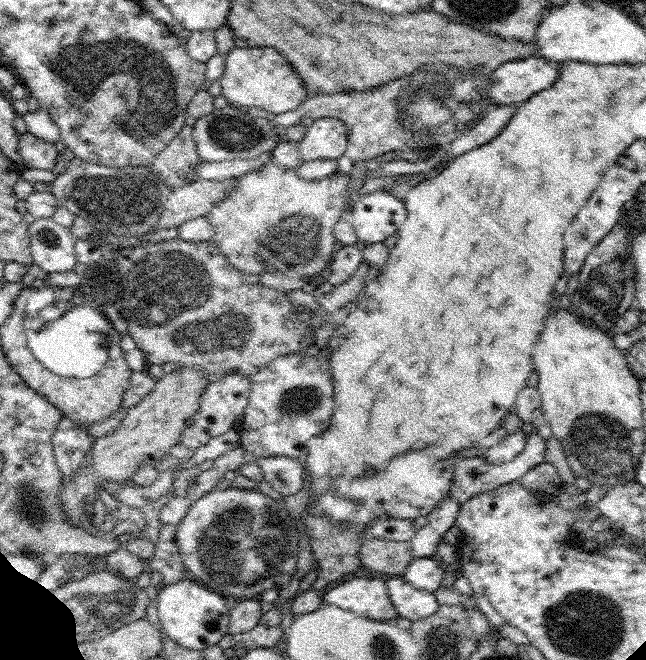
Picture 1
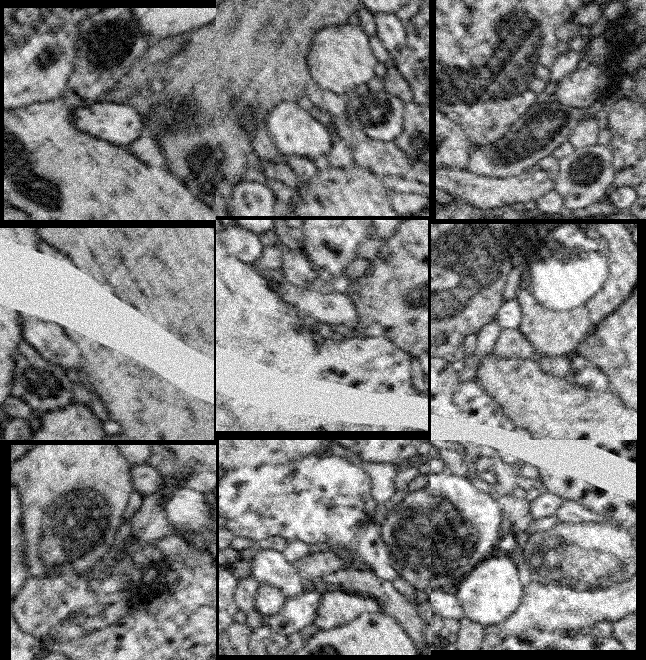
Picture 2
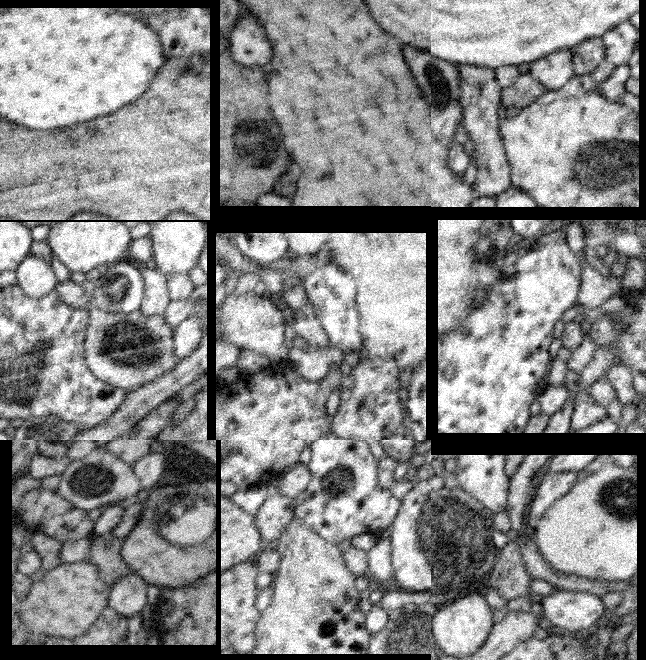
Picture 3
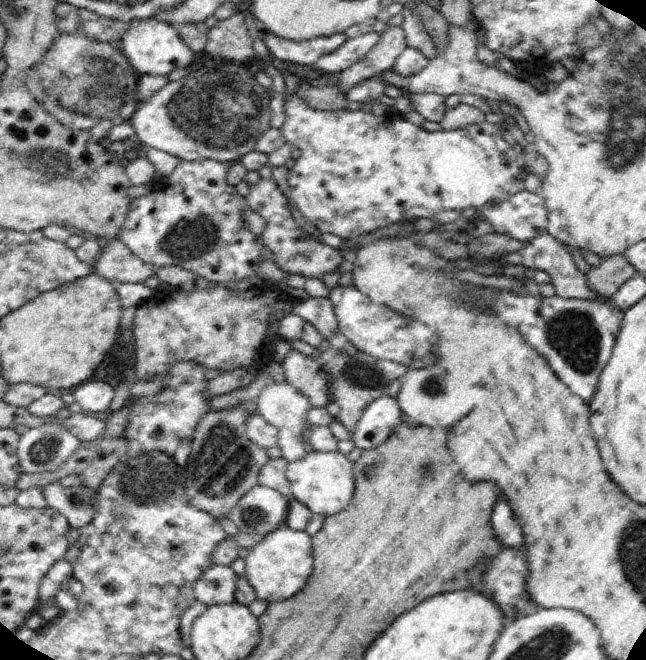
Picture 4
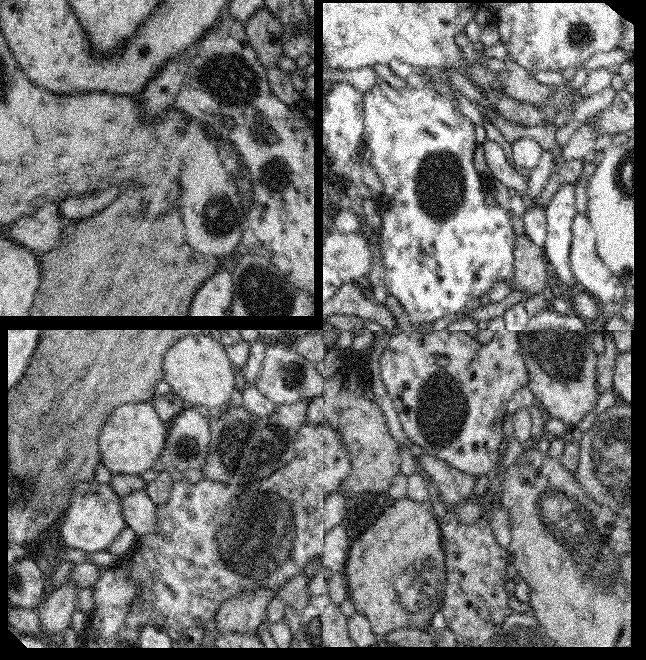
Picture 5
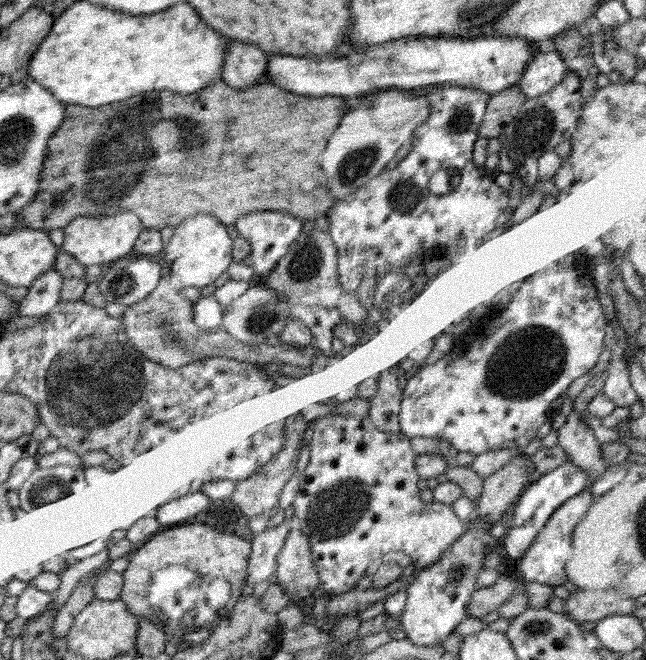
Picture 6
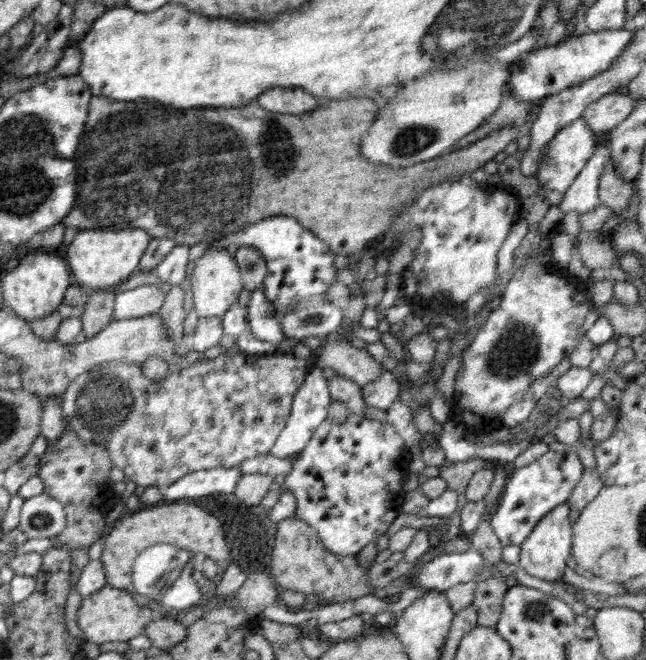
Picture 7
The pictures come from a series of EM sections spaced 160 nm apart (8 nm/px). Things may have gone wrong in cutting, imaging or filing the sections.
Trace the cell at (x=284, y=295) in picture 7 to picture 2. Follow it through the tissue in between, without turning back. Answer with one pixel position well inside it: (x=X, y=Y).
(x=252, y=208)

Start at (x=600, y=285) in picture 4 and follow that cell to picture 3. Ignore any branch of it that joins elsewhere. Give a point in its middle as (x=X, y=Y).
(x=525, y=90)

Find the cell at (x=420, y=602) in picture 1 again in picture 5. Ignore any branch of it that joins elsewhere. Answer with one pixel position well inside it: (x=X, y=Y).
(x=560, y=210)

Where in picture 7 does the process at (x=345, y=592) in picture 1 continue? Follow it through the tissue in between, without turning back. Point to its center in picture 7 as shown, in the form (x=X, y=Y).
(x=544, y=555)

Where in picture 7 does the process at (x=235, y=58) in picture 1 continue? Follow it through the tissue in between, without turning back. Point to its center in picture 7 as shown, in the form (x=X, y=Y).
(x=100, y=258)

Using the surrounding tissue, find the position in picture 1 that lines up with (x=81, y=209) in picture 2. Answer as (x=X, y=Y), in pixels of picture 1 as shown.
(x=552, y=180)

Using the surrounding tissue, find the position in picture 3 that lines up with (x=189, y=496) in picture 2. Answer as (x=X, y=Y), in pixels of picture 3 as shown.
(x=527, y=264)

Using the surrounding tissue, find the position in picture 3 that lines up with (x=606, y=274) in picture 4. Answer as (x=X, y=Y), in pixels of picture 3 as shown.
(x=514, y=106)

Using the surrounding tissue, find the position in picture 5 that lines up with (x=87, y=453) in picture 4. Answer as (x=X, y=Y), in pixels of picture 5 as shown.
(x=299, y=581)

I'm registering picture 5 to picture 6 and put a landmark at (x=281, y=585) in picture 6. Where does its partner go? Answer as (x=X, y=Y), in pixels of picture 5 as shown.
(x=462, y=502)

